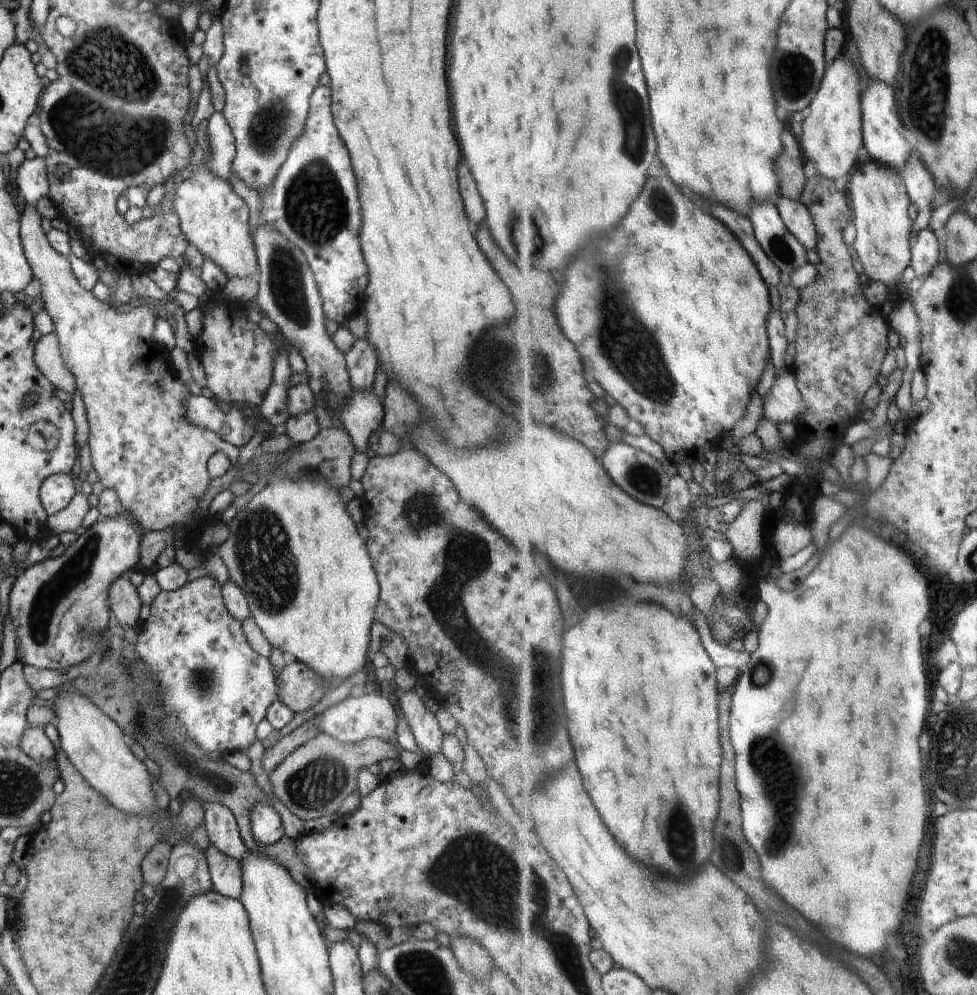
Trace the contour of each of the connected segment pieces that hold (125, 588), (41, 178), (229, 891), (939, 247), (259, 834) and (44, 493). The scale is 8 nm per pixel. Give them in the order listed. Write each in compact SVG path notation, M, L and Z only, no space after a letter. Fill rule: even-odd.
M120 576L112 582L108 592L108 604L121 626L127 628L137 624L141 602L137 588L128 578Z
M38 157L34 159L24 159L17 168L16 177L13 182L16 183L20 198L25 202L24 210L22 210L19 222L20 244L22 244L22 250L24 250L26 260L30 263L32 278L39 282L42 290L42 294L36 302L37 307L43 308L46 312L48 312L50 318L54 321L54 334L58 337L60 354L62 354L62 358L64 358L66 368L68 368L68 370L72 372L72 376L74 376L76 390L78 390L82 396L89 424L89 439L87 444L89 445L91 452L92 466L99 478L99 481L102 482L105 489L114 490L114 492L116 492L116 496L120 499L125 511L132 514L134 522L138 522L138 526L140 526L143 532L164 532L164 530L170 530L170 528L178 526L178 528L182 528L182 530L184 530L185 535L190 533L191 541L195 542L199 534L197 529L199 529L198 526L200 526L198 525L199 519L196 518L196 516L198 516L198 512L200 512L198 502L200 502L200 498L204 496L204 492L208 490L208 486L210 486L210 482L212 482L212 478L210 478L207 469L208 459L212 456L212 454L222 452L222 454L225 454L228 458L230 458L230 462L232 466L234 466L240 458L240 450L235 446L232 446L229 442L222 440L222 438L218 438L214 432L204 430L204 428L198 428L198 426L188 424L188 422L184 420L182 403L186 400L186 396L188 396L189 388L179 379L178 373L175 371L172 361L170 360L169 353L166 350L163 350L163 347L160 346L160 344L154 340L154 336L152 336L152 334L154 334L156 318L154 317L154 314L152 314L151 307L140 305L138 307L134 307L134 310L130 310L130 313L122 313L118 312L115 308L112 308L108 302L100 301L92 295L91 291L87 291L78 284L67 257L58 254L58 252L56 252L56 250L48 244L48 239L46 238L47 232L42 230L42 217L38 214L38 212L36 212L35 208L38 200L48 196L49 193L49 182L48 176L46 176L46 162L44 162L44 159Z
M212 842L204 850L213 890L218 894L240 900L244 890L240 861L220 852Z
M925 228L919 232L918 241L913 246L913 270L917 278L930 278L934 271L945 259L944 245L938 240L941 233L934 232L932 228Z
M258 802L250 812L252 838L261 846L275 844L284 836L284 824L274 806Z
M66 473L47 476L39 488L40 502L48 516L64 510L75 494L72 475Z

